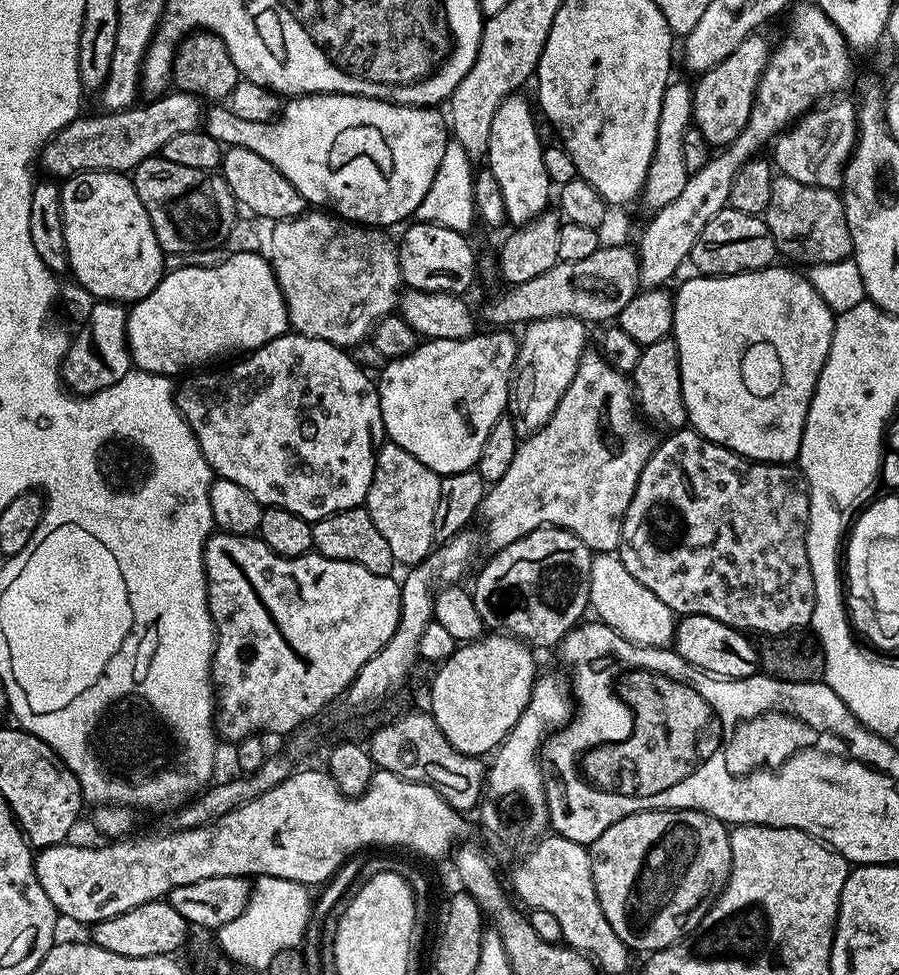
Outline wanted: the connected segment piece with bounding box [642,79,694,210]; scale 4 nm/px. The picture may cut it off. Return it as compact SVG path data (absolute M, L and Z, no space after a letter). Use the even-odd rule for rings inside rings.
M673 79L662 94L662 114L658 114L658 138L654 146L654 158L650 162L642 193L642 204L645 204L648 210L655 210L674 202L674 198L678 198L678 194L682 194L682 189L686 187L690 174L686 170L686 161L682 158L682 136L694 124L692 89L691 83Z

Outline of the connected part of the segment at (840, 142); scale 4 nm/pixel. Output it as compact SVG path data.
M844 98L813 108L776 137L770 148L771 159L783 175L794 178L794 182L806 182L806 186L843 189L844 167L856 149L858 112L850 101L840 99Z

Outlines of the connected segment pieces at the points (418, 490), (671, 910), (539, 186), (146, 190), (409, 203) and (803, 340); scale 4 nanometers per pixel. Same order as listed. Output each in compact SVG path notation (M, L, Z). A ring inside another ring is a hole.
M391 442L379 445L366 507L370 518L374 518L374 526L378 526L382 538L386 538L397 565L421 564L432 553L437 543L434 510L438 510L441 479L437 472L430 470L430 466L422 466L414 454L406 454L402 446Z
M669 808L667 810L653 810L651 812L635 812L610 826L593 844L587 845L590 858L590 874L594 878L594 890L598 894L598 902L602 906L602 914L606 914L606 922L610 922L610 930L618 934L618 938L633 953L644 952L651 954L668 948L671 944L677 944L689 934L696 931L696 927L702 922L702 918L711 910L713 904L720 897L720 891L726 886L728 875L732 869L732 855L730 854L730 832L724 821L715 820L713 816L707 816L705 812L696 812L693 808Z
M524 94L507 96L498 106L498 114L494 114L494 122L490 126L490 146L486 157L486 166L498 178L498 186L502 186L502 198L506 201L506 214L508 224L523 226L534 218L541 216L549 207L548 191L550 185L546 174L546 162L544 161L545 145L540 144L540 132L536 129L536 120L532 117L532 108Z
M157 154L133 168L130 179L166 254L184 256L187 252L220 248L238 219L234 194L223 175L216 172L190 170L190 166L178 166L178 162L170 162L163 154Z
M319 92L318 94L297 96L289 99L287 103L283 105L280 115L270 120L247 120L246 118L238 118L232 112L231 107L212 106L207 109L206 115L202 121L202 128L203 131L210 134L210 138L214 138L221 146L254 150L254 154L266 158L266 162L270 162L270 166L274 166L278 169L294 186L294 190L298 190L298 192L302 194L304 200L309 205L319 206L329 213L358 224L389 226L388 224L396 224L399 220L405 219L404 221L407 221L409 217L415 213L416 207L422 202L422 198L426 198L426 190L430 190L430 186L434 182L434 174L438 174L438 162L442 162L442 154L450 142L450 132L446 127L445 117L441 115L441 113L440 117L436 112L439 111L432 106L416 108L412 104L391 104L389 100L375 100L374 98L355 96L354 94Z
M769 266L766 268L759 268L756 272L743 272L737 276L701 276L699 274L693 275L693 280L688 280L680 289L675 289L674 292L674 322L672 323L671 335L674 337L676 345L678 346L678 358L680 359L680 369L682 370L682 398L684 405L688 411L688 424L698 433L699 436L705 436L710 442L715 444L723 444L724 447L730 449L731 452L736 452L740 456L745 456L748 460L761 460L763 464L792 464L800 455L800 443L802 442L802 434L806 426L806 418L810 410L810 402L812 395L816 389L818 378L822 374L822 366L826 362L826 358L830 354L830 342L834 338L834 326L836 325L836 316L830 310L830 306L826 306L826 302L822 298L822 294L818 294L818 290L814 290L811 279L807 275L804 276L803 271L793 270L788 268L776 268L777 266Z

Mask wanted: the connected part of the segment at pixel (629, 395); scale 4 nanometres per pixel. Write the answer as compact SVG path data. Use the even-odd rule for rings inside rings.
M585 351L584 357L578 362L578 374L574 378L574 382L570 382L570 386L566 388L566 394L562 396L562 402L558 402L558 410L554 412L550 422L546 422L546 426L542 426L542 430L538 430L533 436L525 436L517 443L514 462L510 462L506 474L502 474L500 481L491 485L485 491L484 500L480 503L480 511L478 513L479 519L484 519L483 543L485 545L489 544L492 547L491 551L497 553L539 528L565 528L570 534L582 538L582 542L586 542L586 546L592 549L593 553L615 553L620 546L626 510L630 510L630 502L632 501L634 490L638 486L638 478L658 443L658 436L655 436L651 431L655 432L645 423L641 413L638 411L631 379L625 373L614 370L614 366L606 363L599 351Z

